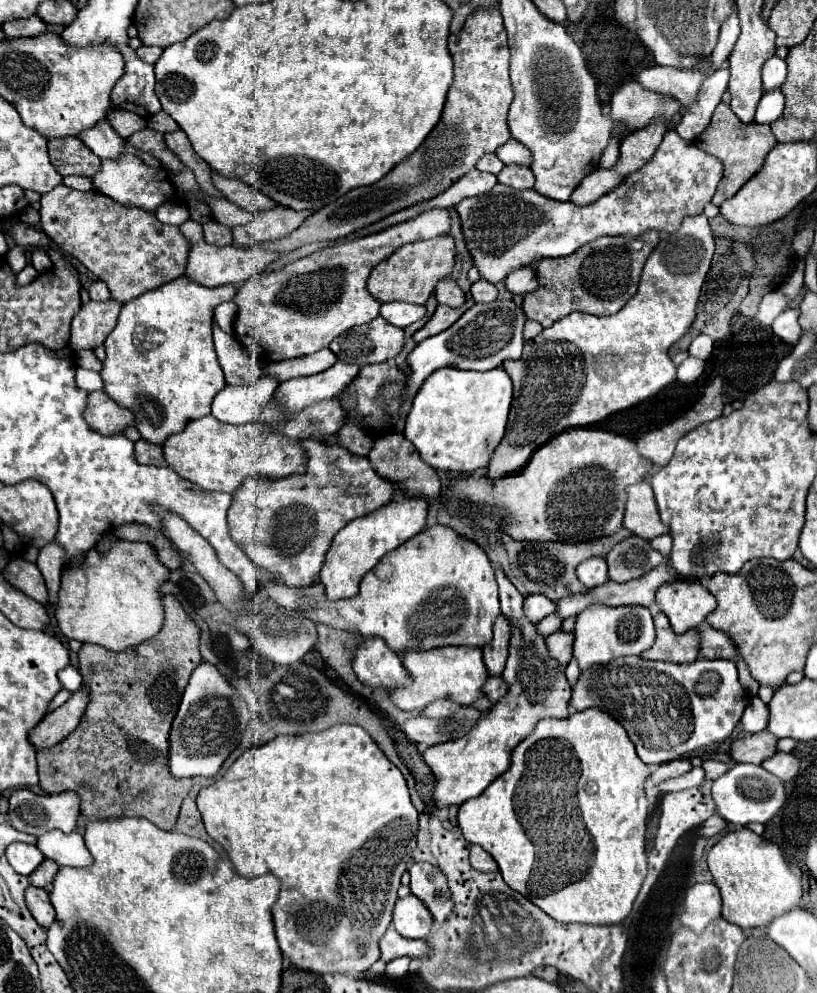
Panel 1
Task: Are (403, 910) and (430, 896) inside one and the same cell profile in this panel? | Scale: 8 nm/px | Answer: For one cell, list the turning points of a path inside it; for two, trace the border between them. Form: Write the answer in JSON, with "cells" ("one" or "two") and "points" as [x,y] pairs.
{"cells":"two","points":[[411,892],[412,895],[415,895],[422,903],[424,903],[426,909],[428,909],[429,911],[429,914],[432,915],[434,929]]}

